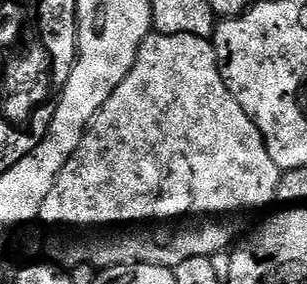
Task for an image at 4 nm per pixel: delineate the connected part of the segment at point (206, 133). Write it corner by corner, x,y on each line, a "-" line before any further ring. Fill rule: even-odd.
152,32
141,44
139,55
129,76
125,76
125,80
121,80
121,84
117,84
113,96
109,96
109,100
105,100
105,104
97,112
97,116
87,126
81,144
77,144
77,152
73,152
69,164
65,164
65,168
61,168
53,188
49,191
49,196
45,196
45,204
41,204
38,221
44,222
51,229
49,250
51,248
55,253
54,261
64,267
93,264
97,268
106,268
132,262
148,262
174,268
177,264
181,264
181,260
189,260
189,256
210,258
212,254
226,251
236,241
235,233
246,224
247,217
257,213
258,210
265,209
270,202
276,201
275,193
280,173
279,166
273,164
273,156
269,156
269,152
265,148
265,140
261,136
257,124
253,124
253,120
249,120
245,108
241,108
241,104
237,104
237,100
229,92
223,79
223,71
219,69
219,58
215,55
214,45
206,38
188,34

